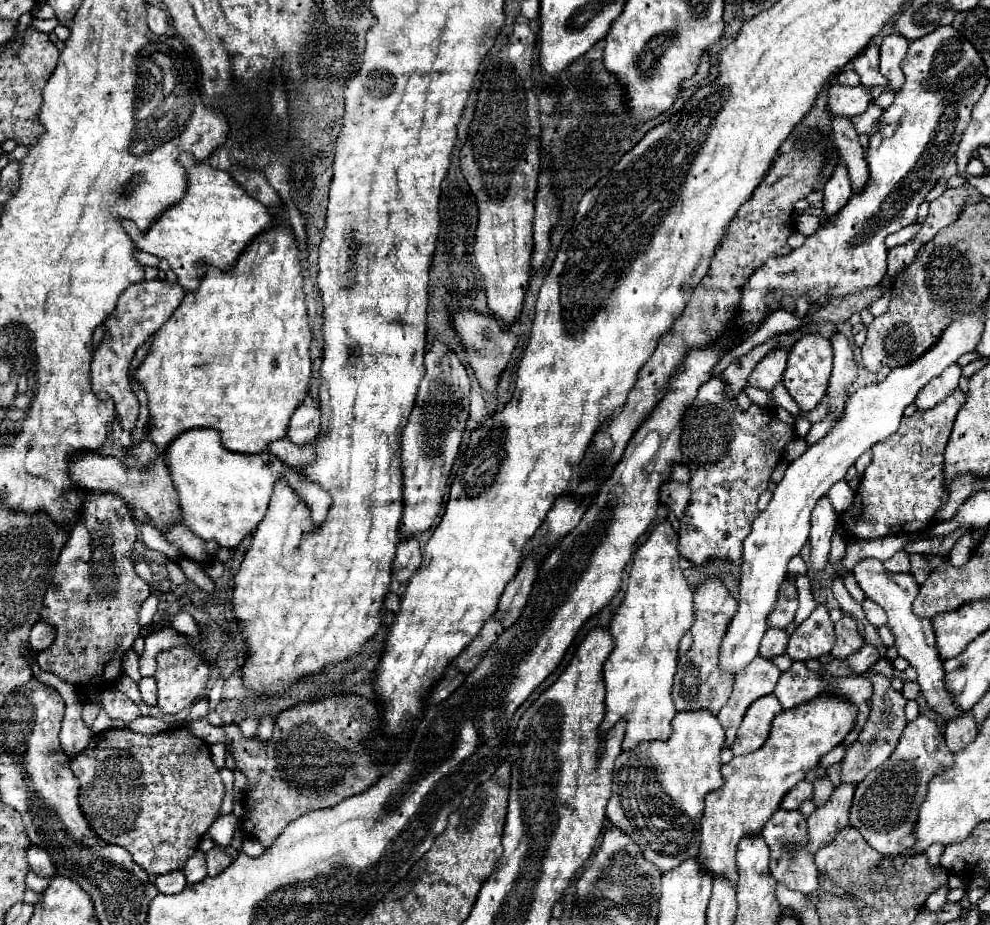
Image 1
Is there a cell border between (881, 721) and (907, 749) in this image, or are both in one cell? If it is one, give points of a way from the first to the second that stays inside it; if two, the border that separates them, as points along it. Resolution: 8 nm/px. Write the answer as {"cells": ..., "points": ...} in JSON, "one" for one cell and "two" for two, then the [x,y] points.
{"cells":"two","points":[[856,784],[863,781],[873,769],[877,769],[877,767],[885,764],[885,761],[899,744],[899,739],[908,723]]}

